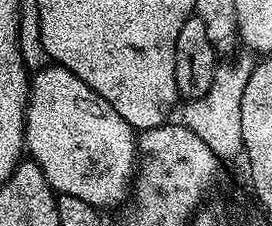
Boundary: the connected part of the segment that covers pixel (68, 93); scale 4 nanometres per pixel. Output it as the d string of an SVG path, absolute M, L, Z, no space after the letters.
M48 64L31 75L24 112L24 145L57 195L78 196L78 200L97 208L129 201L138 169L137 135L74 72Z

